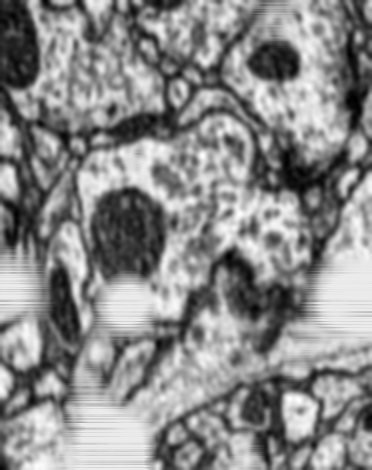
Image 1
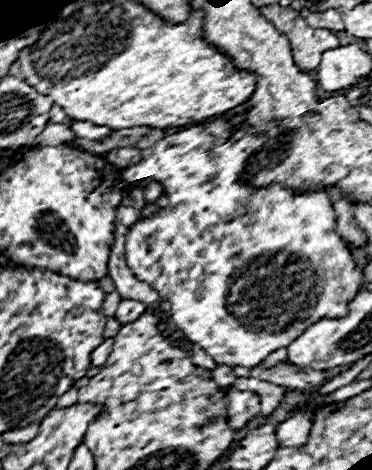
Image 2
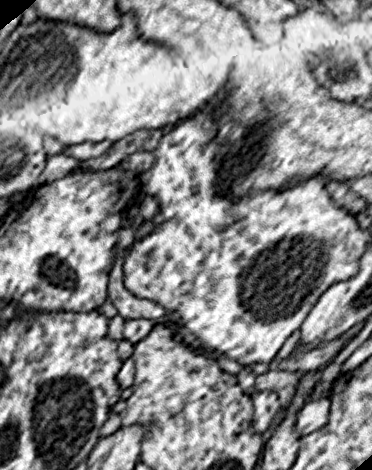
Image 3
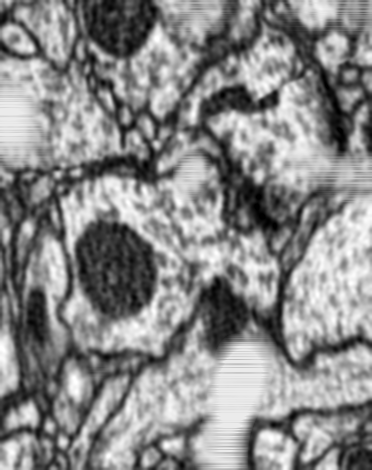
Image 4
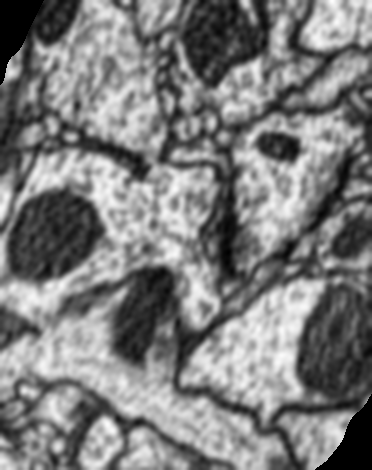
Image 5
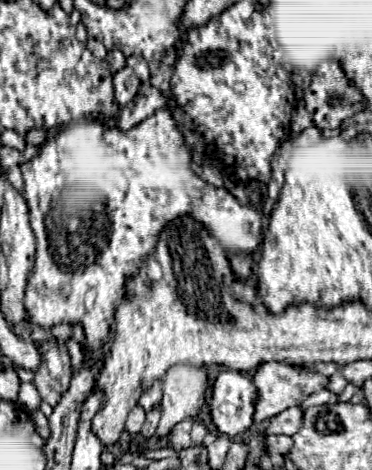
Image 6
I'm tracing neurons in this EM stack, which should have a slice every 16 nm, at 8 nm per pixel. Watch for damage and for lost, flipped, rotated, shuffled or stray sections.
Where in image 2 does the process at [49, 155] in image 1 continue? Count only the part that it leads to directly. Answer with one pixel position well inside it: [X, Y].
[245, 404]

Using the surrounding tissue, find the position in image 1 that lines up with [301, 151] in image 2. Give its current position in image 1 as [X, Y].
[227, 318]

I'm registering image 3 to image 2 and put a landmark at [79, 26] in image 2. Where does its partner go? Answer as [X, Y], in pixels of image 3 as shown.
[28, 65]

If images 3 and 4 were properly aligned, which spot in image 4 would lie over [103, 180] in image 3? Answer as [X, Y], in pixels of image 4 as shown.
[298, 196]

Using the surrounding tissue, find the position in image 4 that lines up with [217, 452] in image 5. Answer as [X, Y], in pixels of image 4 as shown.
[366, 394]

